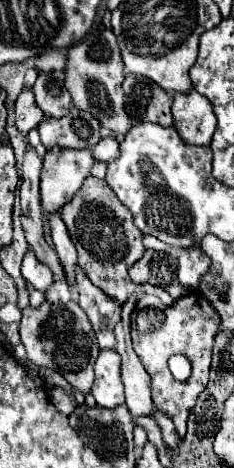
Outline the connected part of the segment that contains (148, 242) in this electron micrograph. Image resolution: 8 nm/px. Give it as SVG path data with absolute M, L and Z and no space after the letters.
M143 235L143 245L145 249L152 249L159 252L169 252L170 246L159 240L157 237L152 235Z

